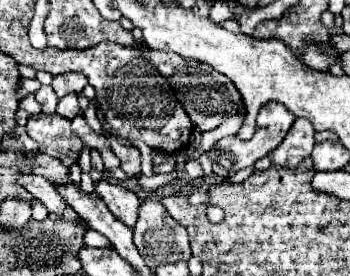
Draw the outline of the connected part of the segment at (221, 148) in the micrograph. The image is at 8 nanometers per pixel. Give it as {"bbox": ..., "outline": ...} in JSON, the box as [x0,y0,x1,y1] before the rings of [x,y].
{"bbox":[210,103,296,179],"outline":[[[266,103],[260,113],[258,113],[258,121],[256,121],[256,133],[250,141],[240,141],[238,137],[226,137],[226,139],[220,139],[214,149],[210,151],[210,159],[212,159],[212,167],[214,167],[214,173],[220,177],[220,179],[228,179],[232,173],[244,169],[244,167],[250,167],[254,165],[258,159],[262,159],[264,155],[268,155],[272,149],[276,149],[284,135],[288,133],[288,129],[292,127],[296,117],[292,117],[292,113],[288,113],[288,109],[284,109],[284,105],[280,103]]]}

